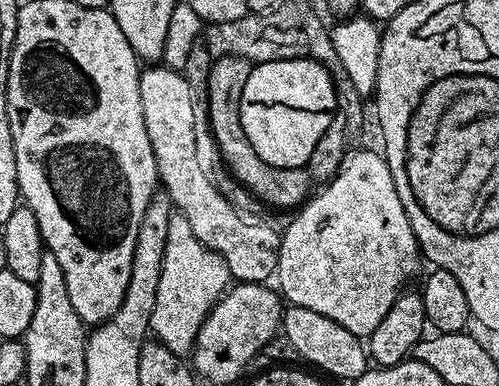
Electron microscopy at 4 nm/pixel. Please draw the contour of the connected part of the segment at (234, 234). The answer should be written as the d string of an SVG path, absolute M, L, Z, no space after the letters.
M149 65L141 71L141 80L139 81L139 97L143 101L143 121L147 125L147 137L151 137L151 149L155 153L155 161L157 162L157 178L159 180L160 186L169 194L169 200L173 202L174 208L180 214L187 217L187 221L191 225L191 229L197 237L199 237L201 243L207 245L212 251L217 251L225 259L225 264L229 270L230 276L237 283L265 283L266 281L272 280L274 278L275 272L277 270L277 254L281 248L281 235L279 231L276 231L269 223L252 223L249 219L244 219L227 200L221 196L221 191L218 184L214 179L203 173L202 166L199 163L199 157L196 151L196 137L195 137L195 105L191 101L191 85L187 85L184 74L179 71L173 70L172 67L166 67L164 65Z

